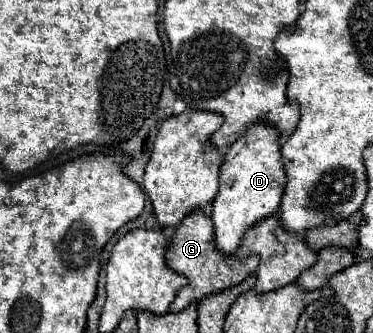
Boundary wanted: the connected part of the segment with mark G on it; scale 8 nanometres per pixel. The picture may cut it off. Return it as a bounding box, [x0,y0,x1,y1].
[165,210,259,314]

